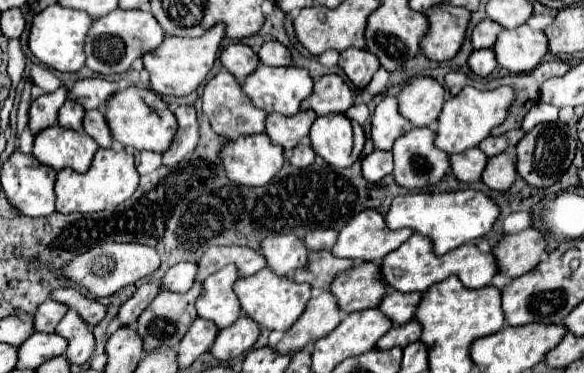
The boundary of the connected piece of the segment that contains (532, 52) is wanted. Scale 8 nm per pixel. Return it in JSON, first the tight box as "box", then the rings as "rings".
{"box":[493,25,549,73],"rings":[[[521,25],[517,29],[503,29],[493,51],[501,67],[521,73],[535,69],[549,49],[543,31],[533,31],[529,25]]]}

